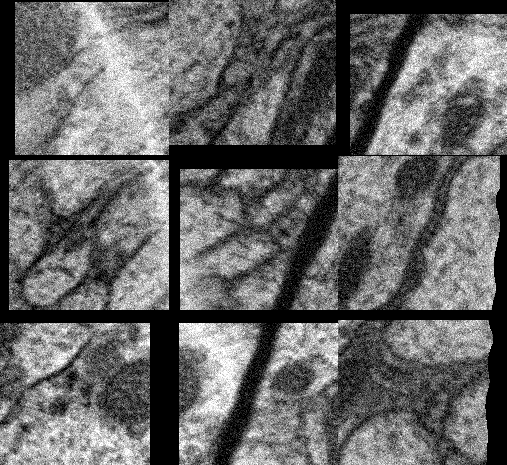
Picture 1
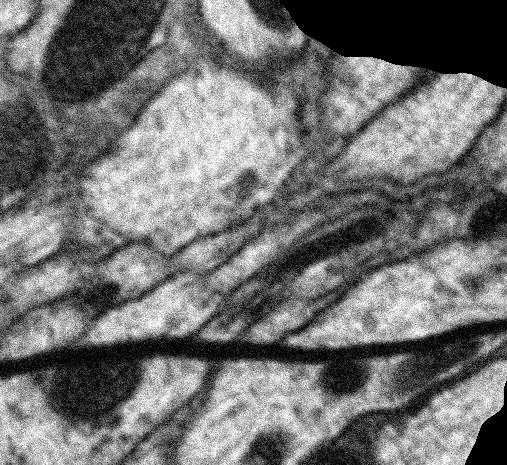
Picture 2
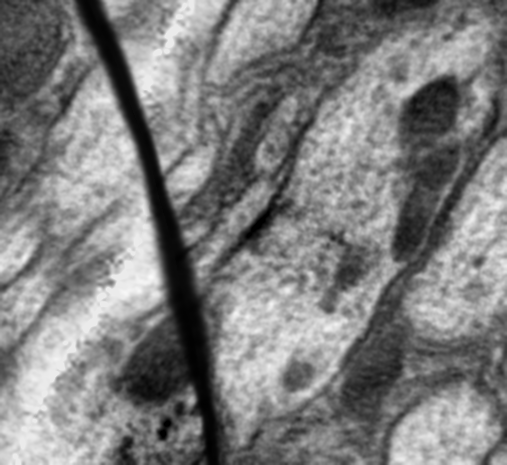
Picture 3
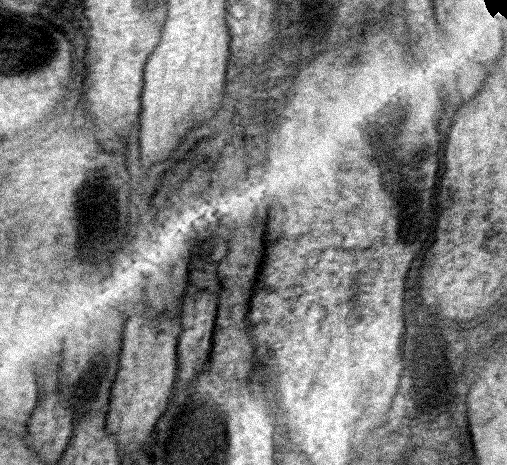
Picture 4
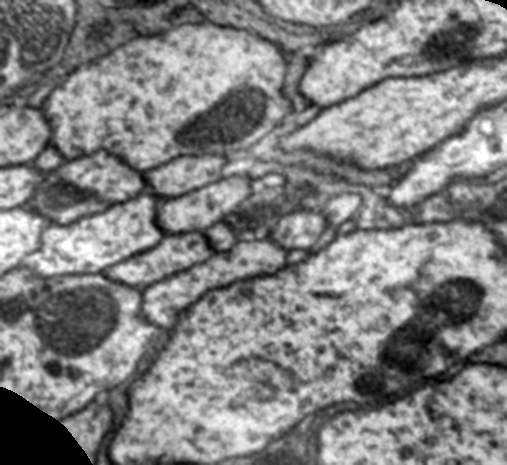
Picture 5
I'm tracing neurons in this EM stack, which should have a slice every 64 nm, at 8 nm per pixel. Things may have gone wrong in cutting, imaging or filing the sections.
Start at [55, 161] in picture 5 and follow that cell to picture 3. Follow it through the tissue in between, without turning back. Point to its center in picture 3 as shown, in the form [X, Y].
[51, 247]

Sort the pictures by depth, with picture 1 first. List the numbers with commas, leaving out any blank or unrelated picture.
1, 2, 3, 4, 5

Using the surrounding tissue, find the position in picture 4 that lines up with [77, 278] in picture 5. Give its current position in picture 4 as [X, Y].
[162, 427]

